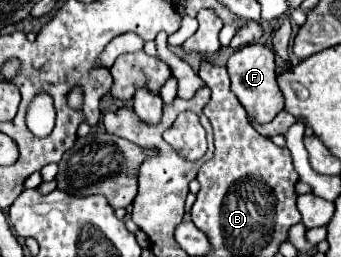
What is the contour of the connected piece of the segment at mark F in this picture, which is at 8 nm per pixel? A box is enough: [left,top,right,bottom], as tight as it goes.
[227,44,283,124]

